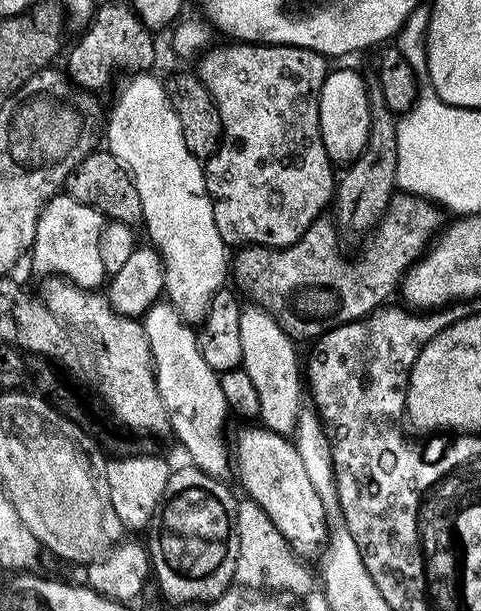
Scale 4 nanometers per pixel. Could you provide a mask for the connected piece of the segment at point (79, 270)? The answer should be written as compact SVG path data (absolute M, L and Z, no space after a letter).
M54 196L41 210L35 227L35 237L29 249L29 260L35 263L39 272L51 276L61 276L79 288L92 290L100 287L108 275L101 266L101 230L105 218L93 206L85 206L71 196Z

